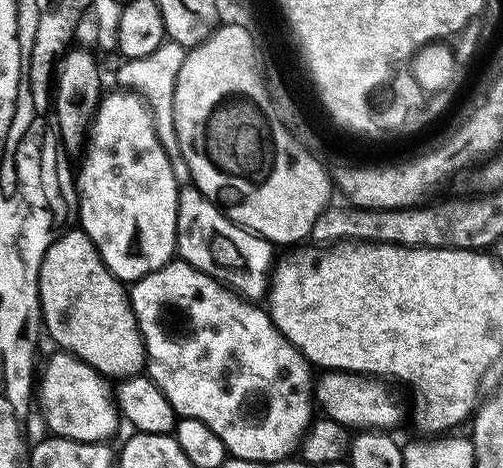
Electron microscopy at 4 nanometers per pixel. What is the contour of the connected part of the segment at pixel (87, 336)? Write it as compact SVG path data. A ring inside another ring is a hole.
M81 228L67 229L55 237L38 273L41 321L55 347L74 354L99 372L138 372L147 365L146 345L130 306L127 287L106 267L96 244Z

